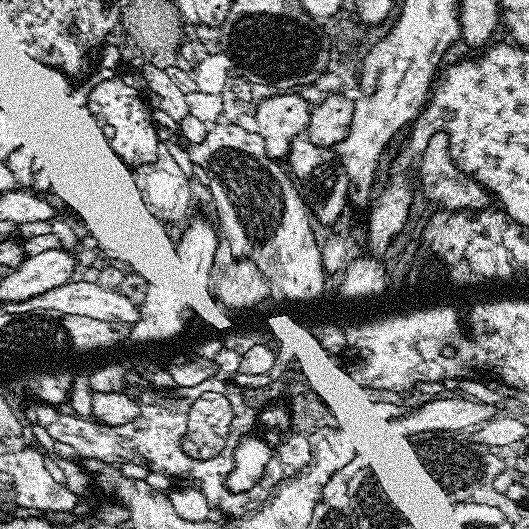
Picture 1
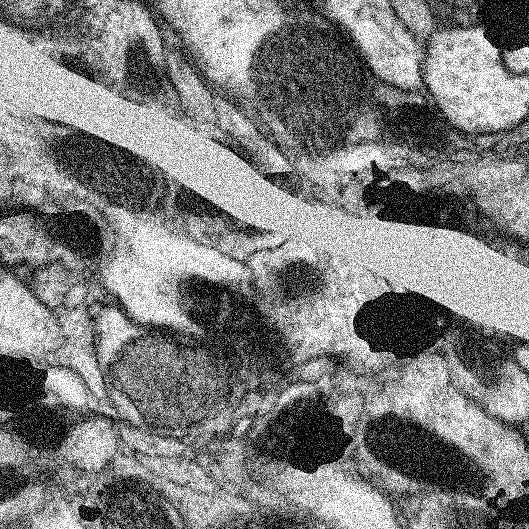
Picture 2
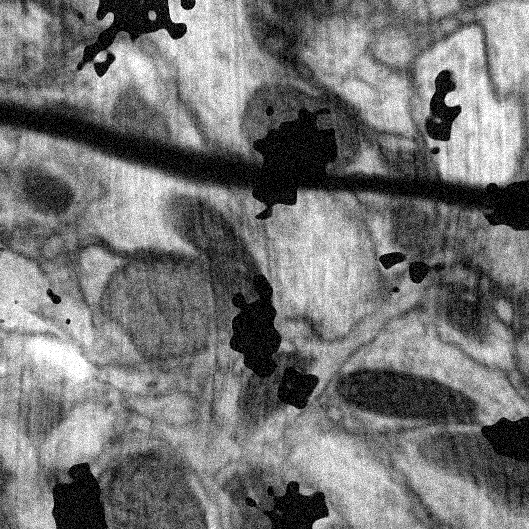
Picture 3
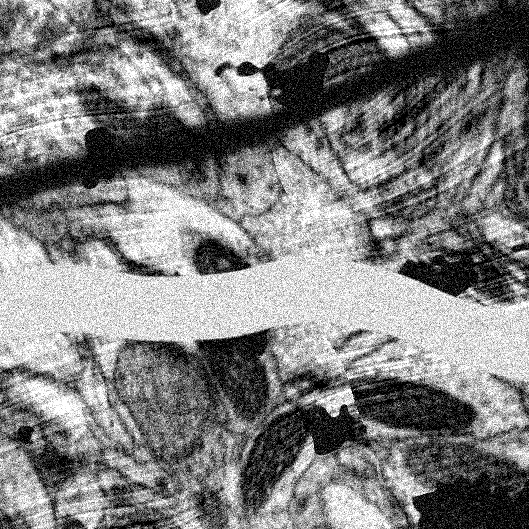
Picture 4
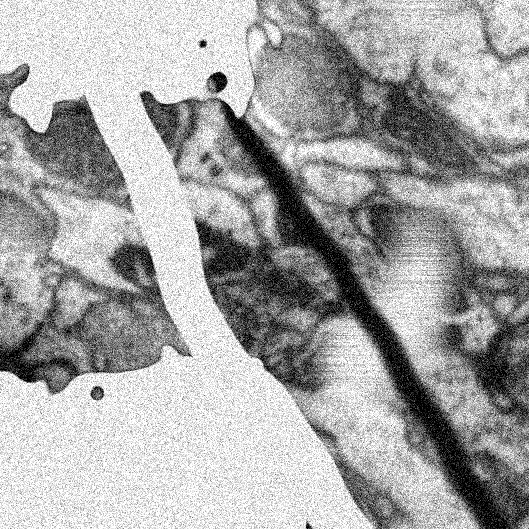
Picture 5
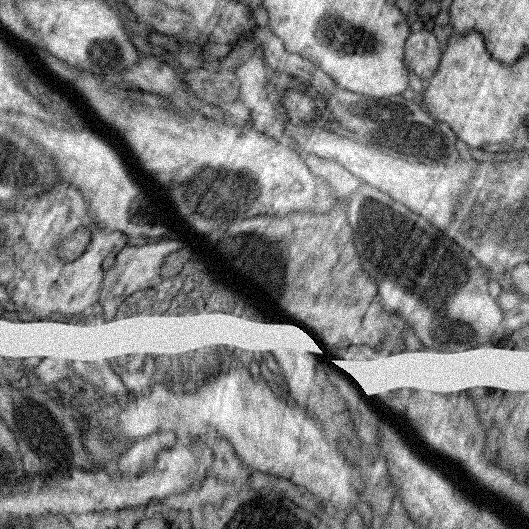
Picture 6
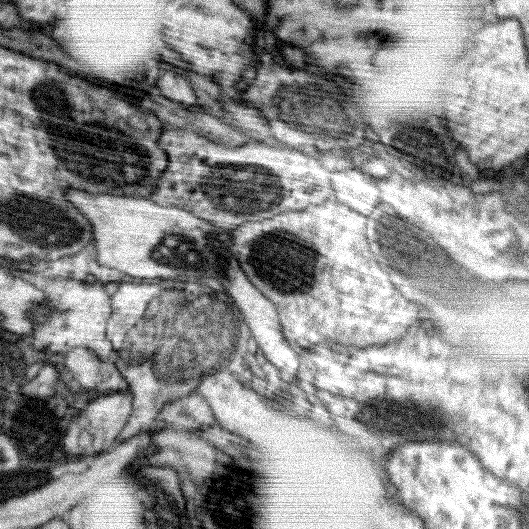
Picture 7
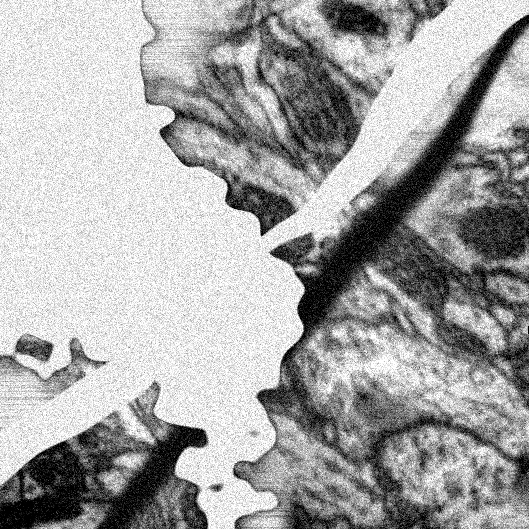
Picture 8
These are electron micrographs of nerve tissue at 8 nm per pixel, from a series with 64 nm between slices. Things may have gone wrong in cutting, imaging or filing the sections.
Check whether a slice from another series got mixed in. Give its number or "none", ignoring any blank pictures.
1

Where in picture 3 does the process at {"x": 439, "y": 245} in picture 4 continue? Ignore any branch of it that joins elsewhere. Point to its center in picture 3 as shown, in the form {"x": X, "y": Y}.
{"x": 465, "y": 277}

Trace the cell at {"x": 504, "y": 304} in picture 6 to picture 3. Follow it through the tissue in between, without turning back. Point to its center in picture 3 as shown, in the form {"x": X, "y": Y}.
{"x": 503, "y": 309}

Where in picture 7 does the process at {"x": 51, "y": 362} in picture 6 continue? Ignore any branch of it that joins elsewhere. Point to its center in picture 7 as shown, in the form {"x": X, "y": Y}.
{"x": 46, "y": 384}

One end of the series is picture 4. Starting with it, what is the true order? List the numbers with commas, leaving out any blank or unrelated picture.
4, 3, 2, 5, 7, 8, 6

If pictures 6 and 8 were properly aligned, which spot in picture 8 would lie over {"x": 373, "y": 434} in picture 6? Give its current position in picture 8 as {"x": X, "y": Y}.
{"x": 355, "y": 438}

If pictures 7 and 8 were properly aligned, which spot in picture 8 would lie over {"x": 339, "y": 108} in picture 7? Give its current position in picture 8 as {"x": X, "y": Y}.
{"x": 333, "y": 108}

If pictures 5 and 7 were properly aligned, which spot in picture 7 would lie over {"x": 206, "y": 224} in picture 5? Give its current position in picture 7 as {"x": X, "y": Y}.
{"x": 202, "y": 241}

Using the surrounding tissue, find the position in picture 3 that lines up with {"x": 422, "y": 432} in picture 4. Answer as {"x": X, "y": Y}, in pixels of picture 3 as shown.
{"x": 429, "y": 422}

